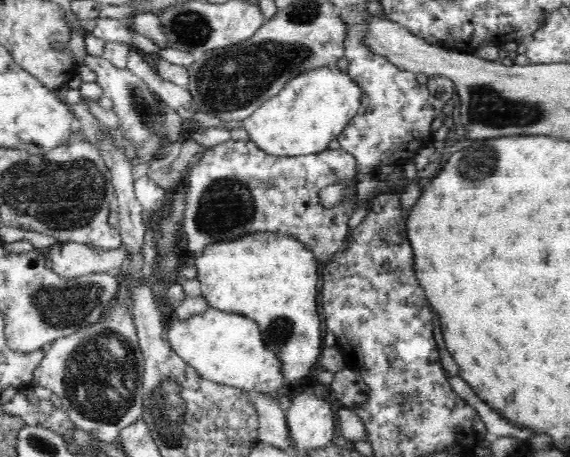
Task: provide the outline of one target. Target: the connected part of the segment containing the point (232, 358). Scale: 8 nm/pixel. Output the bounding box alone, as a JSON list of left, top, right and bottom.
[166,309,284,393]

